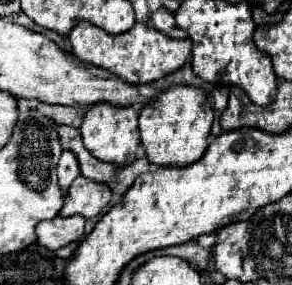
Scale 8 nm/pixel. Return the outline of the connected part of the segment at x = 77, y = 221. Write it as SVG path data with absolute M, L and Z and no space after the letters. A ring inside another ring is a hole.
M73 215L73 217L67 217L67 219L55 217L51 221L41 221L35 227L37 243L57 251L57 249L61 249L69 243L81 241L83 225L85 225L85 219L81 215Z

